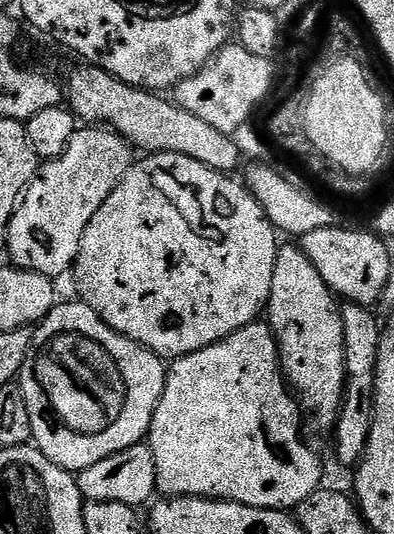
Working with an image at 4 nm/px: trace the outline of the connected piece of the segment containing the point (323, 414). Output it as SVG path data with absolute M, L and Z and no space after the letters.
M286 243L279 248L276 263L272 271L272 291L266 301L265 320L278 342L278 363L282 376L292 390L297 404L319 425L329 430L338 420L338 412L342 410L342 391L346 388L346 364L344 363L344 327L339 302L330 288L320 279L320 273L312 267L311 260L304 255L302 249L294 243Z

